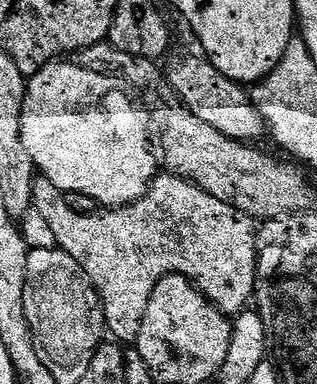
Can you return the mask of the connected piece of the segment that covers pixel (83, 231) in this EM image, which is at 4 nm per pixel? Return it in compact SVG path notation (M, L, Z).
M170 174L156 175L147 192L135 204L126 204L103 216L82 216L71 209L68 197L49 178L36 175L32 182L32 202L37 214L49 221L56 245L69 254L85 270L91 285L99 292L103 313L107 319L106 331L111 332L116 341L138 341L141 334L141 321L145 318L145 306L153 294L153 286L161 282L163 276L184 276L190 280L206 300L212 302L225 313L238 314L252 303L255 294L255 238L256 221L250 220L244 212L236 212L234 207L213 194L205 194L197 185L190 184Z

